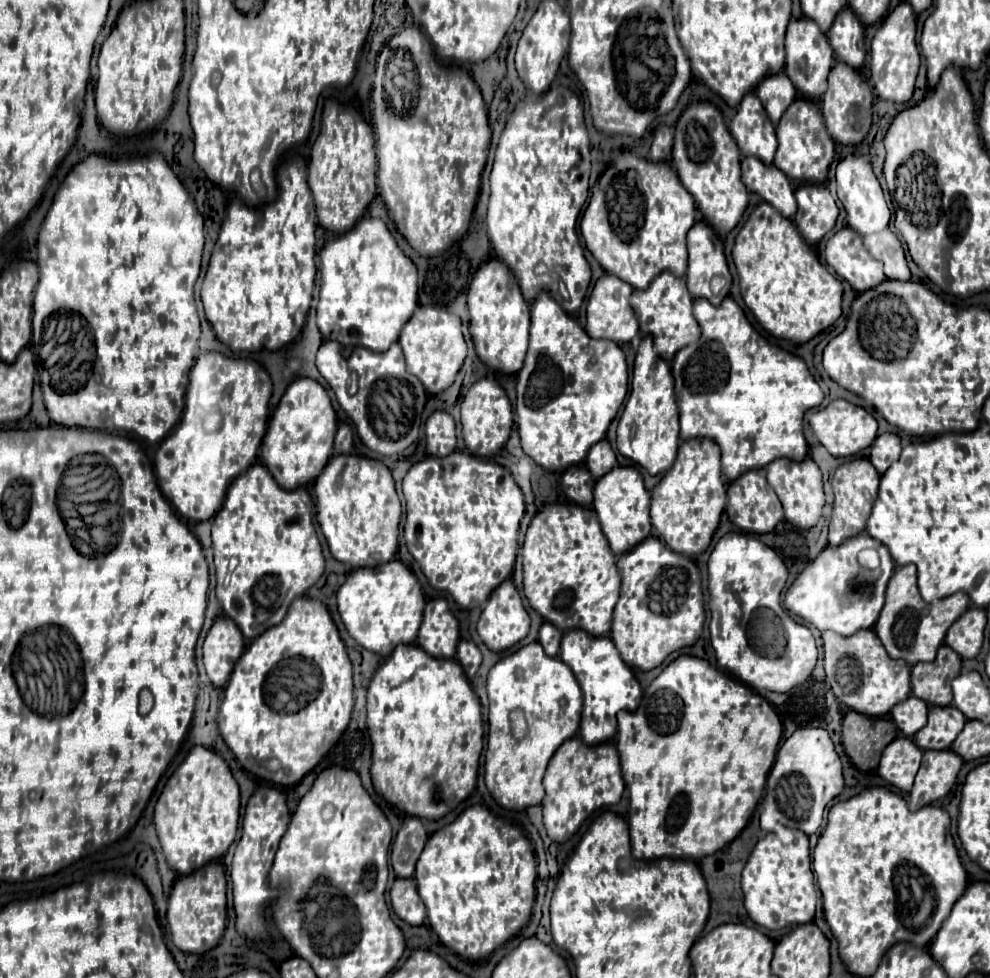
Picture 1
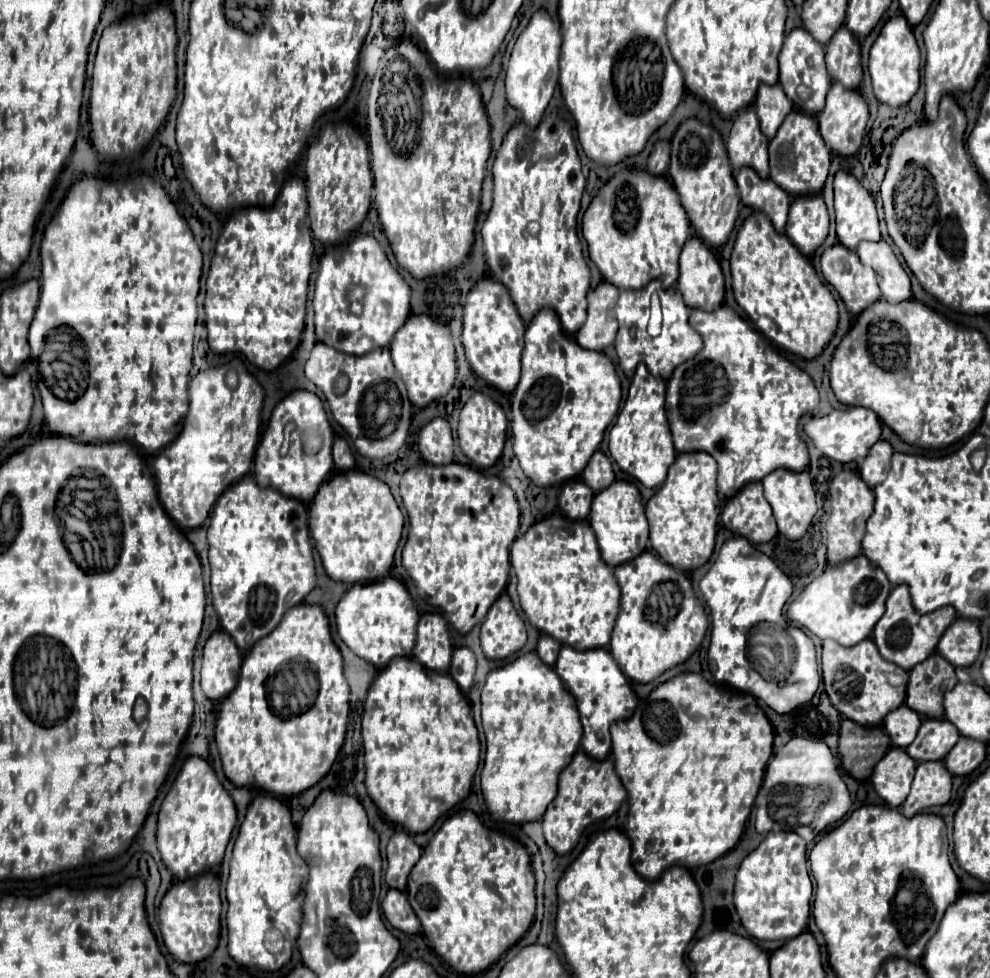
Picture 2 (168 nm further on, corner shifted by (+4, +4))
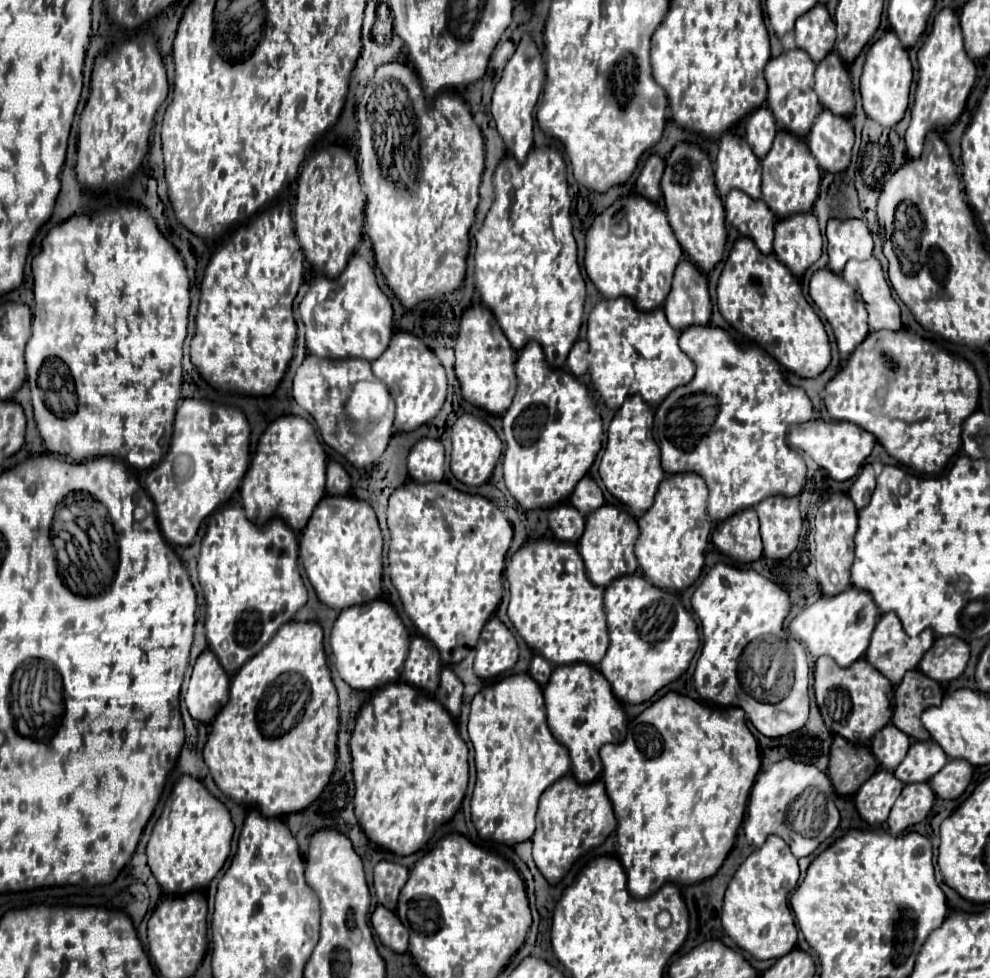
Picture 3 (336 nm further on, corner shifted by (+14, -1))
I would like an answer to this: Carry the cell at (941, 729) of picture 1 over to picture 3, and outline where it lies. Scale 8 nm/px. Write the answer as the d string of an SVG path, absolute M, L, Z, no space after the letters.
M914 741L894 775L904 783L928 781L948 763L948 755L936 741Z

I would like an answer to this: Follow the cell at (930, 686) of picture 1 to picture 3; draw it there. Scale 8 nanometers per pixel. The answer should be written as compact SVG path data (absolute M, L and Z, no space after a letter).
M920 669L906 673L904 679L896 685L892 723L908 737L916 741L928 741L930 733L922 725L920 715L926 707L940 703L940 693L940 683L922 675Z

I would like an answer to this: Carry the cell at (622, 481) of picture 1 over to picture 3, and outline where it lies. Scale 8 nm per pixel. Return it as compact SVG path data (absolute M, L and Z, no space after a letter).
M602 505L586 517L586 529L582 539L578 541L580 555L586 565L586 575L594 585L606 587L612 579L630 575L638 569L638 561L634 555L634 545L638 539L638 523L626 511L620 511L614 505Z

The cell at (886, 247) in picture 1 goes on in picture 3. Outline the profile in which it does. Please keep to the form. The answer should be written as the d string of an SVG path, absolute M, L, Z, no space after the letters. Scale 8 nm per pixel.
M876 257L866 261L848 261L842 277L856 287L868 309L870 329L900 329L900 307L892 297L890 283L884 277L882 265Z

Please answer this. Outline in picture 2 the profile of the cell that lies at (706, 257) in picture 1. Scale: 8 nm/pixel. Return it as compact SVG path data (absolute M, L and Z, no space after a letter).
M690 238L680 254L680 276L678 276L676 288L680 290L686 306L690 308L704 308L706 312L712 312L722 304L722 298L724 298L722 268L714 252L700 238Z

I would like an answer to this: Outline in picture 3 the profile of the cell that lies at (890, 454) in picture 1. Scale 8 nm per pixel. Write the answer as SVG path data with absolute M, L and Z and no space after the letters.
M868 463L868 465L862 467L860 475L856 477L856 481L852 483L852 487L848 491L848 495L854 501L856 509L862 509L862 507L868 505L868 501L870 501L870 497L874 493L874 487L876 487L876 473L874 473L872 465Z

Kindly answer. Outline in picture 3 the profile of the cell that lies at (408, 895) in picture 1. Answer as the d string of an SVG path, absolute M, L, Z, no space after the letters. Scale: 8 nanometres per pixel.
M378 905L370 917L370 923L378 935L378 939L396 953L408 949L408 931L398 919L398 915L384 905Z

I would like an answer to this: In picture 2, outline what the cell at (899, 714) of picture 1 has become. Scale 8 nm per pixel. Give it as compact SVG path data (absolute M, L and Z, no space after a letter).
M906 704L892 710L884 718L884 730L888 732L894 748L908 748L908 744L912 744L912 740L916 738L920 724L922 724L920 716Z

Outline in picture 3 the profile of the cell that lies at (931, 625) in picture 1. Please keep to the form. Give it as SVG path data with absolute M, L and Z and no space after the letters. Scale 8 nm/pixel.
M884 613L884 615L878 619L876 627L874 627L874 633L872 633L872 639L870 639L870 647L866 649L866 655L864 655L864 657L866 657L866 661L868 661L870 665L874 665L892 685L898 685L898 681L902 681L902 677L904 677L906 671L918 667L922 655L932 647L934 637L936 637L936 635L934 635L932 629L924 629L924 631L916 637L916 643L910 645L910 637L906 637L906 633L904 633L904 629L902 629L896 613Z

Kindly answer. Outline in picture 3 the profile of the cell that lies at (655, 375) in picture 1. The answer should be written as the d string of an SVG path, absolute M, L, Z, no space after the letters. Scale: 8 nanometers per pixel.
M630 395L626 403L616 411L610 427L608 441L600 461L600 477L606 489L626 503L634 517L640 517L654 503L660 481L664 479L664 469L660 463L660 449L652 435L654 409L640 395Z

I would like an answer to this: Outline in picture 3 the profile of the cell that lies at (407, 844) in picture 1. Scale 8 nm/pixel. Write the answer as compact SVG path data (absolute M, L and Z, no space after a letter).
M386 859L378 861L374 867L374 889L378 903L382 903L388 909L394 909L398 893L406 883L406 879L408 879L408 869L404 865Z

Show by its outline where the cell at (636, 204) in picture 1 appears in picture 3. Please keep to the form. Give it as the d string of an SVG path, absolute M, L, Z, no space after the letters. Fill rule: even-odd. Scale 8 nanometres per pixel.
M628 195L616 199L608 209L604 209L586 231L586 257L584 267L596 289L606 297L636 297L634 303L642 311L664 305L664 299L672 285L672 275L682 259L682 247L678 245L674 231L666 219L666 211L642 197ZM618 219L628 221L628 233L624 237L614 235L614 225Z

